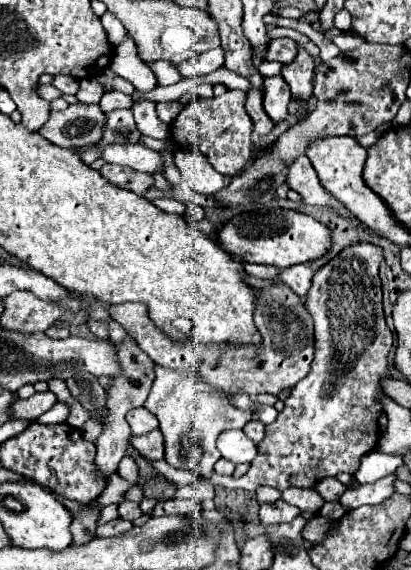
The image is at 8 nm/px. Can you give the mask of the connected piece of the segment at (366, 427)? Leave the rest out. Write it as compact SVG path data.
M356 241L344 247L334 259L322 265L316 275L312 277L312 287L306 295L306 309L314 319L314 361L310 373L296 383L290 397L286 399L286 407L278 413L276 421L266 425L266 435L258 443L258 457L252 461L250 469L244 477L222 477L214 473L210 479L202 479L198 473L182 471L170 467L166 461L148 461L158 473L166 479L174 481L178 487L196 481L208 481L212 485L222 485L228 489L246 489L256 491L260 485L270 485L278 489L288 487L314 487L322 477L334 477L340 471L354 475L360 467L360 457L376 449L380 429L378 429L378 415L382 405L378 401L382 387L380 379L388 375L388 355L392 349L392 333L386 325L386 317L382 311L382 285L378 277L380 263L384 261L384 249L370 241Z

